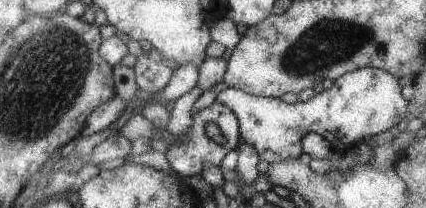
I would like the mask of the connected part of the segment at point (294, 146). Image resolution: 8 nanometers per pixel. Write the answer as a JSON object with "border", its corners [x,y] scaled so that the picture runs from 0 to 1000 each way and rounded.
{"border":[[[854,322],[812,351],[777,428],[718,490],[702,481],[676,500],[657,466],[613,466],[540,413],[512,457],[512,481],[552,529],[566,587],[570,673],[594,692],[617,769],[636,788],[688,769],[714,736],[707,673],[728,639],[763,654],[793,721],[810,731],[831,702],[864,692],[878,654],[925,620],[944,577],[958,572],[962,490],[948,471],[944,433],[948,404],[937,361],[906,332]]]}

